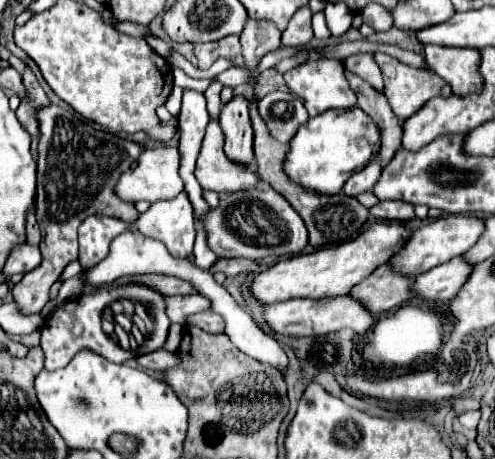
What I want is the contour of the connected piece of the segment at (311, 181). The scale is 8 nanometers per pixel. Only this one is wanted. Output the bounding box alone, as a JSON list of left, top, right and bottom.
[283,106,379,196]

